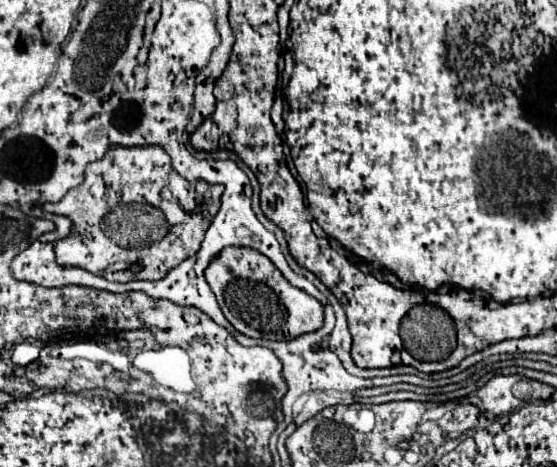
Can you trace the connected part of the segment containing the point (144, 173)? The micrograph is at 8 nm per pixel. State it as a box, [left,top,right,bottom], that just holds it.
[44,147,222,283]

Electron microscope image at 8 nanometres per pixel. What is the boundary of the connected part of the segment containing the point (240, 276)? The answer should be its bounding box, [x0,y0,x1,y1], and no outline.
[206,247,324,341]

